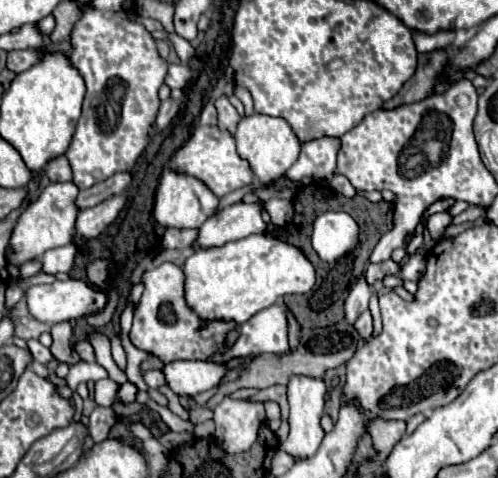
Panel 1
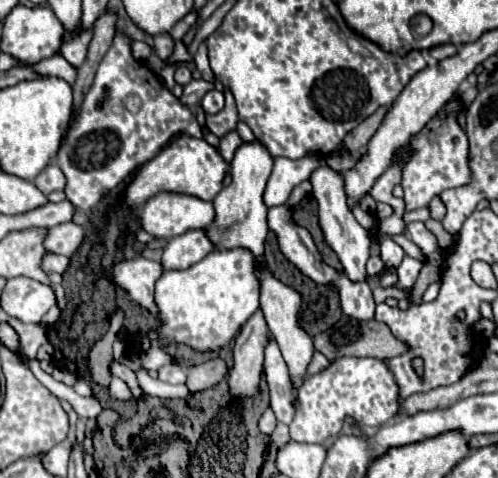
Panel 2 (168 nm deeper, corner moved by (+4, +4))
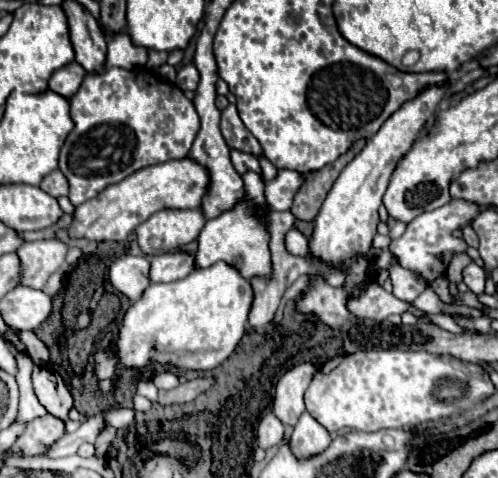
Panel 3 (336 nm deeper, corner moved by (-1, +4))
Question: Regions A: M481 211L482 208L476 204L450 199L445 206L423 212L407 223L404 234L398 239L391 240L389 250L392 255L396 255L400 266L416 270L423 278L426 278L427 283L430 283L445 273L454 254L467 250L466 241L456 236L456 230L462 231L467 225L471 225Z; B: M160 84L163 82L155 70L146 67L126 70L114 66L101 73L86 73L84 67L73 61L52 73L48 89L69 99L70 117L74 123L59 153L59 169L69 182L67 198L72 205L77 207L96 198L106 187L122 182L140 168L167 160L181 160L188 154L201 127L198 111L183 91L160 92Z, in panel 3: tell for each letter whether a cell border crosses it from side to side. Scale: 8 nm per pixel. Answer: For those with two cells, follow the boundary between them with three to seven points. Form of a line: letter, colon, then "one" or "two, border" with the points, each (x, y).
A: one
B: two, border (87, 73), (79, 86), (69, 99)

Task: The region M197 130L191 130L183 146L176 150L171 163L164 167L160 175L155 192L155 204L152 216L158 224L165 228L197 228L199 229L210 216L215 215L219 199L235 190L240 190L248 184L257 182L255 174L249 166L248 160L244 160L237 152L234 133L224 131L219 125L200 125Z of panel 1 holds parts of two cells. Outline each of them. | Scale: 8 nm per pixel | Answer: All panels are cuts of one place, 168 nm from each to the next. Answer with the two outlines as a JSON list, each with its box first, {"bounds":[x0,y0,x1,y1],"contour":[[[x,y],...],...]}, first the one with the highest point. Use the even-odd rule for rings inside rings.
[{"bounds":[170,124,257,198],"contour":[[[197,124],[196,127],[197,130],[194,128],[191,130],[190,138],[172,156],[170,163],[172,166],[180,172],[202,180],[219,198],[240,190],[254,181],[257,182],[248,160],[244,160],[237,152],[234,133],[224,131],[224,128],[219,128],[219,125]]]},{"bounds":[152,164,219,229],"contour":[[[172,164],[164,167],[155,192],[155,204],[152,216],[158,224],[165,228],[197,228],[199,229],[210,216],[215,215],[219,197],[208,188],[202,180],[195,176],[180,172]]]}]

